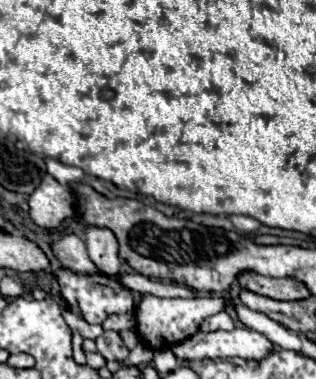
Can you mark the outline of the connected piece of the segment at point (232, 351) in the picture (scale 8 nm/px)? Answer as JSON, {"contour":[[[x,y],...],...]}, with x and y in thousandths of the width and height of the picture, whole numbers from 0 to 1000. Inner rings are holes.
{"contour":[[[741,865],[728,876],[639,876],[538,913],[541,926],[570,950],[690,950],[759,939],[778,950],[835,945],[867,908],[823,876],[797,865]]]}

